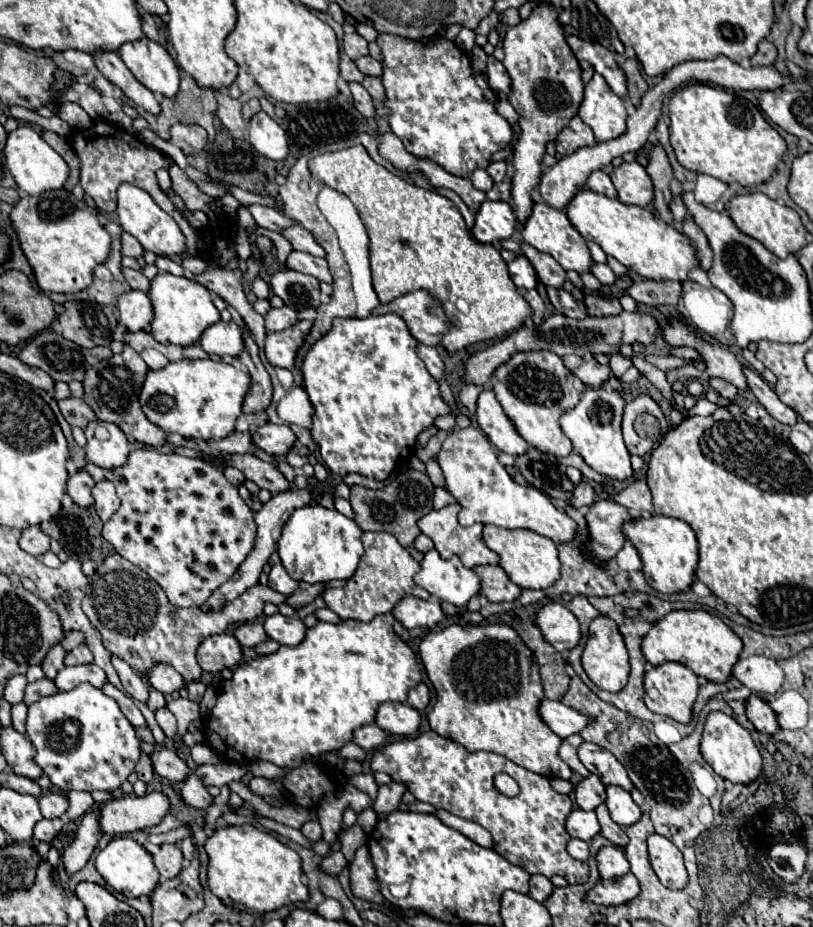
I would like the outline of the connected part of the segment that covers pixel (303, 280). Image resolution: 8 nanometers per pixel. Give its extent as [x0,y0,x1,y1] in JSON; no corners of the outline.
[270,268,320,312]

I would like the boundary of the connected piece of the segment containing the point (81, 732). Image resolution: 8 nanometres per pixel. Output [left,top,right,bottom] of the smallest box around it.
[26,684,140,790]

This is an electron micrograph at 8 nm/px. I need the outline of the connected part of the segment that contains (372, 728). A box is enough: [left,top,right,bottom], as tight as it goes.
[354,724,388,750]

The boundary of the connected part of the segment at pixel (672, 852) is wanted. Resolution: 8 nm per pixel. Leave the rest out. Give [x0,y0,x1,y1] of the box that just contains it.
[648,834,688,890]

